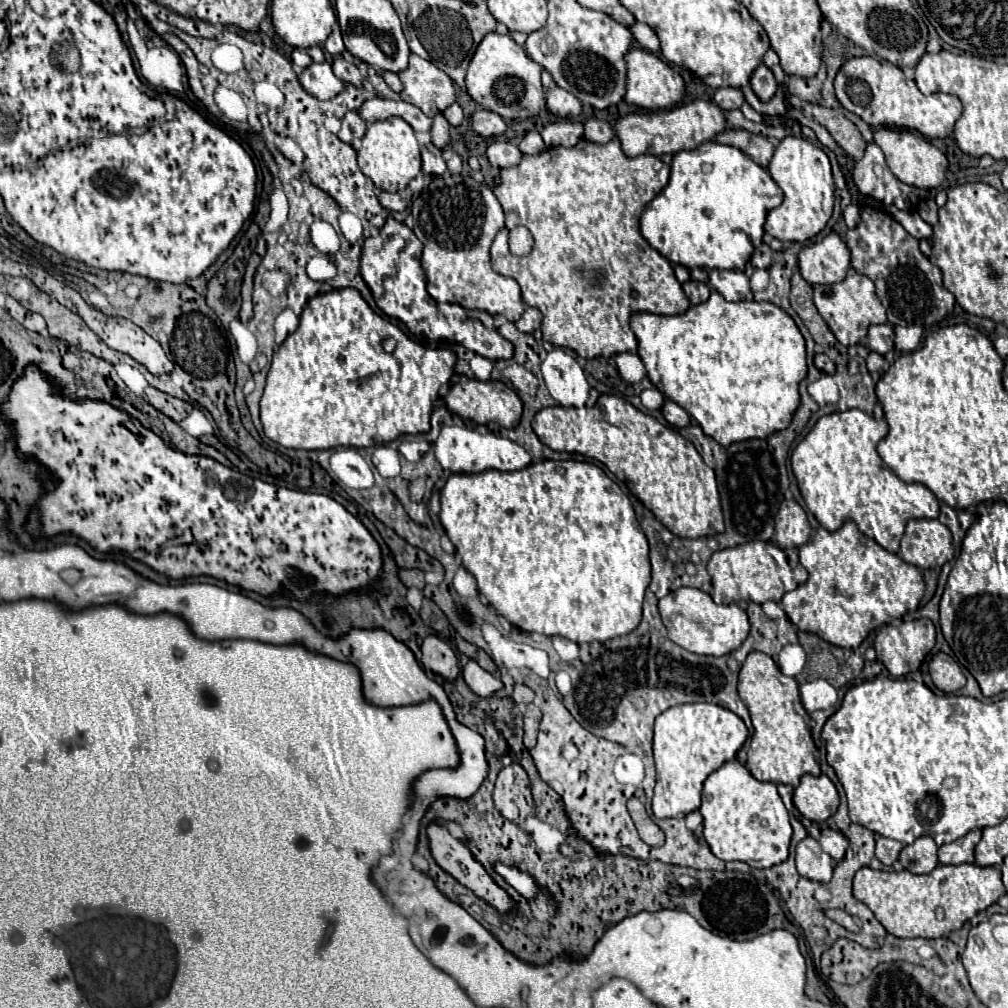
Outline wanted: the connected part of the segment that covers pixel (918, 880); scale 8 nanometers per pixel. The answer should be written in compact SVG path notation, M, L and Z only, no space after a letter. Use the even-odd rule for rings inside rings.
M938 865L928 875L914 875L910 871L874 871L862 867L854 875L854 895L870 907L884 929L900 939L926 937L936 939L960 929L976 913L994 905L1004 895L1002 873L996 867L978 865ZM942 909L942 917L938 911Z

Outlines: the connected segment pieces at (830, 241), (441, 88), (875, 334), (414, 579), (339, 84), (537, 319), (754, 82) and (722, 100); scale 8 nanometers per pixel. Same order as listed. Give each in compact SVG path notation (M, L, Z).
M830 233L820 243L802 247L798 253L798 267L810 285L838 283L850 271L850 251L836 233Z
M414 53L410 55L410 65L406 67L406 71L400 71L398 75L404 83L400 97L420 107L428 117L442 113L448 105L456 101L456 89L452 79L434 63Z
M890 323L872 325L868 329L868 347L880 355L886 355L894 347L894 327Z
M402 569L400 571L400 581L406 585L406 587L418 587L418 589L424 589L424 573L420 569Z
M312 63L300 75L300 85L314 97L326 101L336 97L344 89L344 81L340 81L334 73L330 63Z
M526 307L526 311L522 313L522 317L514 323L518 331L522 333L532 333L540 328L542 314L534 307Z
M764 63L760 67L756 67L756 71L752 73L750 85L752 85L754 93L760 97L760 101L768 101L778 91L778 83L774 79L774 73Z
M720 87L714 93L714 101L720 109L740 109L744 103L744 93L740 89L732 89L732 87Z

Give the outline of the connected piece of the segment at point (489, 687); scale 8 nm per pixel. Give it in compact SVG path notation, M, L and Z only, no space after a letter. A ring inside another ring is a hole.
M472 659L462 667L462 677L464 677L466 685L480 697L490 697L490 695L494 695L496 691L500 691L504 687L500 679L490 675L486 669L482 669Z

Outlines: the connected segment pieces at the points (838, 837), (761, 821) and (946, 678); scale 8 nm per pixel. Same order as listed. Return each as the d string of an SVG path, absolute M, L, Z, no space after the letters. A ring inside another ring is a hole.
M824 827L822 837L820 837L820 845L834 861L840 861L848 849L848 839L840 831Z
M728 761L708 775L702 789L700 813L704 817L704 837L718 859L736 859L760 869L788 859L792 825L776 785L754 779L738 761Z
M936 653L930 661L930 677L944 693L954 693L966 685L961 665L946 653Z

